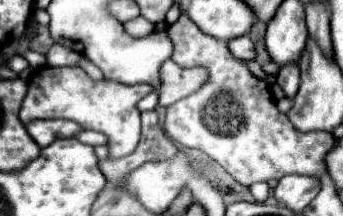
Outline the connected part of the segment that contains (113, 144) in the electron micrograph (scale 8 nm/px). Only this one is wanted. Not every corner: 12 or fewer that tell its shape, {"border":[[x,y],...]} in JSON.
{"border":[[81,67],[29,75],[23,123],[69,119],[107,137],[109,159],[139,143],[151,85],[93,81]]}

